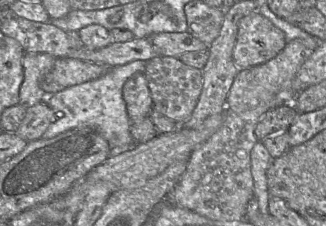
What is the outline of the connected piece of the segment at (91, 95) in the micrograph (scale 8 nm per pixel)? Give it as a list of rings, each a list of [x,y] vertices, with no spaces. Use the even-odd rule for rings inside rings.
[[[135,60],[113,67],[97,79],[48,95],[44,102],[56,113],[56,120],[49,125],[41,139],[50,139],[76,128],[90,128],[108,141],[113,152],[121,153],[133,148],[136,143],[130,133],[131,120],[127,113],[122,89],[124,83],[133,75],[144,73],[146,64],[146,61]]]

